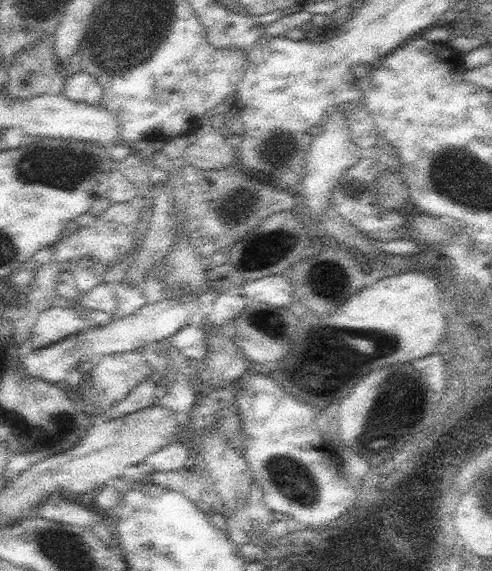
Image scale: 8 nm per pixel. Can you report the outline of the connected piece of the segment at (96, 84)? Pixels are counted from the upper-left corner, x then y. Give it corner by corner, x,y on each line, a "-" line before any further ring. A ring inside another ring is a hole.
86,71
71,75
65,81
63,92
68,99
86,105
99,105
103,96
101,83

